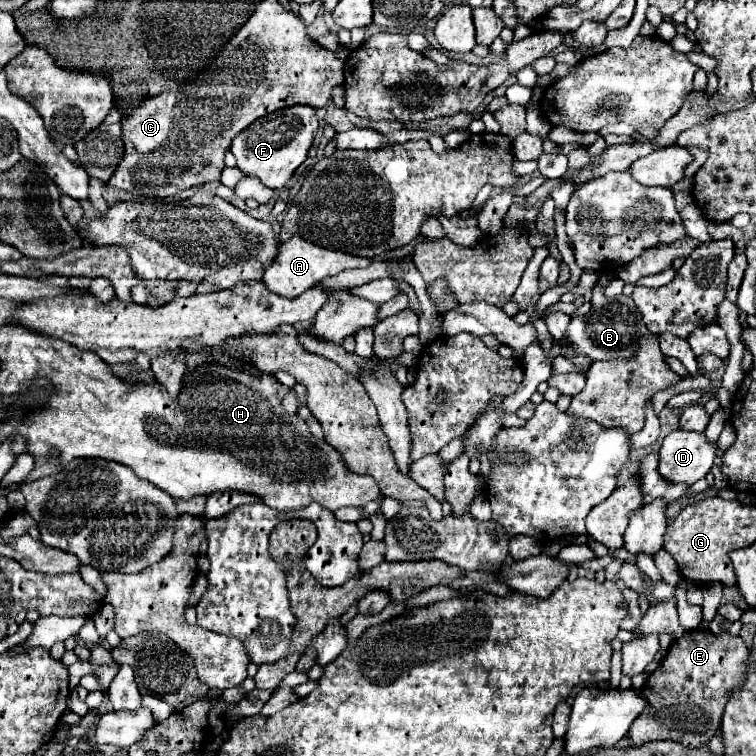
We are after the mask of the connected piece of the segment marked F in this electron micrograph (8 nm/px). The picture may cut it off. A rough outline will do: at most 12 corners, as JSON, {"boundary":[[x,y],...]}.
{"boundary":[[316,110],[258,118],[232,142],[236,166],[282,188],[306,160]]}

